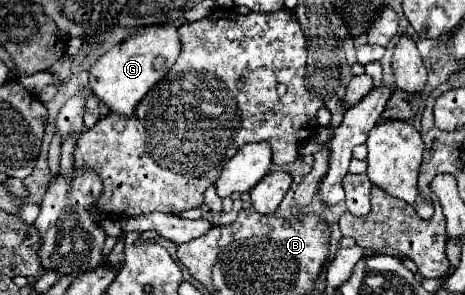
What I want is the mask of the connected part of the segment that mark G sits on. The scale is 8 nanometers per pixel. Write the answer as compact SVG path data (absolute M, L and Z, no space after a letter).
M143 27L95 61L95 65L89 69L89 87L111 113L133 117L141 99L151 91L157 81L165 77L165 73L169 73L175 59L179 57L179 51L181 41L175 27Z

